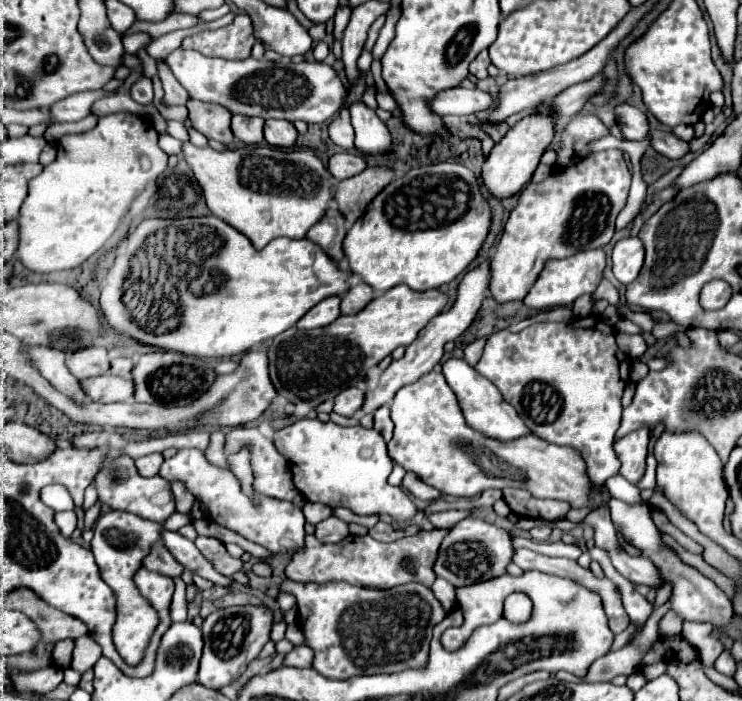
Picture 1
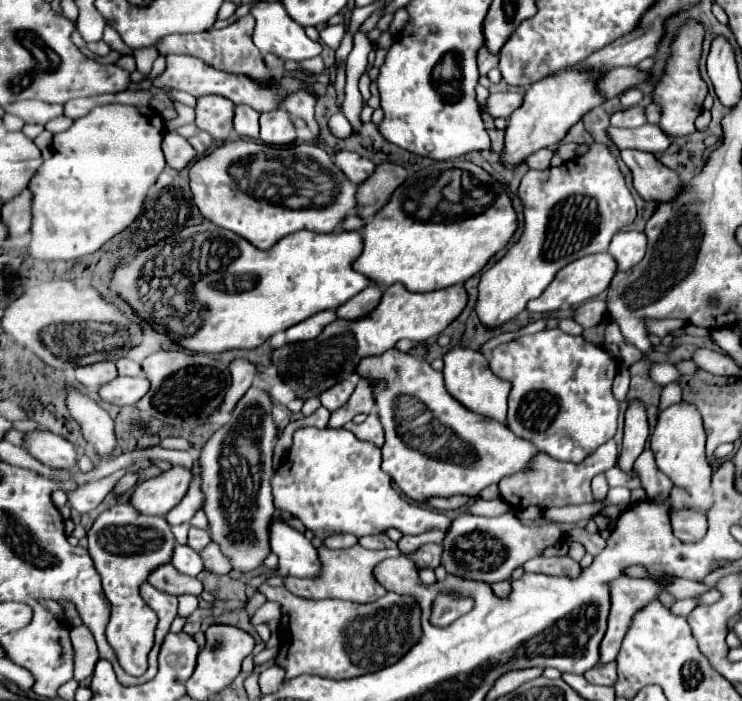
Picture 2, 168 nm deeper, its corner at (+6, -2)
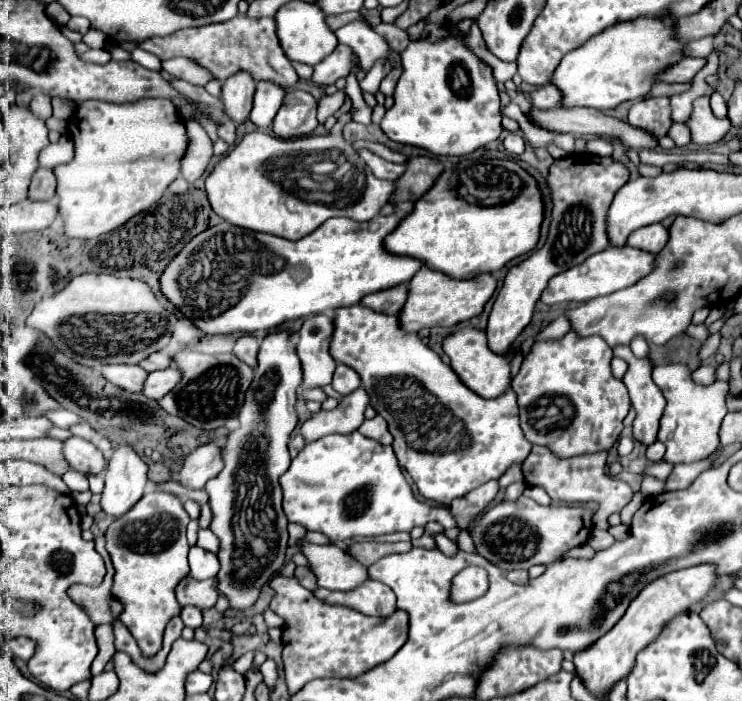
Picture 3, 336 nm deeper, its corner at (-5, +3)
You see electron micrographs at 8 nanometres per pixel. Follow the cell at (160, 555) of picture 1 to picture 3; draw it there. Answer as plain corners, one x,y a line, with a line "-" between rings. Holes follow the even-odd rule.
186,577
178,587
176,587
176,597
178,603
184,605
194,605
198,609
210,609
216,605
218,591
214,587
214,579
206,581
196,581
192,577

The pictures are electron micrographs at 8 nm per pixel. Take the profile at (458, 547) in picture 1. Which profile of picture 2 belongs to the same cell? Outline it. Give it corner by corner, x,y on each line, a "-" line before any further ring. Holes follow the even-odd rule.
463,514
453,520
449,532
443,540
441,566
447,574
461,576
465,580
477,580
485,584
495,584
511,578
511,572
519,568
523,562
541,554
543,548
555,544
563,538
563,532
555,524
547,524
541,528
523,526
515,514
503,514
499,518
481,518

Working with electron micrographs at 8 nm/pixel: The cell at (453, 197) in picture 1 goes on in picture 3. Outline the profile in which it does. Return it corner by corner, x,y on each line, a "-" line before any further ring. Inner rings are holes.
462,159
446,167
434,187
416,203
414,211
386,237
386,249
396,255
410,255
428,267
456,279
470,279
480,273
498,271
512,259
532,251
540,239
544,201
536,179
516,161
508,159

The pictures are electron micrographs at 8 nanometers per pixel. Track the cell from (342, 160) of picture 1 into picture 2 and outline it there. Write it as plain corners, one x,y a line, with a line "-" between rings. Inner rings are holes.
337,152
335,164
337,164
337,168
341,168
341,172
345,172
345,176
353,184
361,184
375,170
375,164
371,160
359,156
355,152

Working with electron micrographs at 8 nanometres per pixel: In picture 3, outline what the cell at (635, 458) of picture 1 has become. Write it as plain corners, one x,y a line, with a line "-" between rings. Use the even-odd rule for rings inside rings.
620,345
614,349
614,355
624,359
628,363
628,371
624,373
622,381
628,387
632,405
636,409
634,419
634,439
650,445
656,441
658,423
662,417
662,411
666,407
666,399
658,385
652,381
652,369
654,361
650,357
634,357
630,347

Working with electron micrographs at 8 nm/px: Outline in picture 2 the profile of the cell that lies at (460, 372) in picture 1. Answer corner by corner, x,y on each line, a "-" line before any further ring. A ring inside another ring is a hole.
453,348
443,356
443,362
445,362
445,368
443,368
445,388
457,402
461,402
467,410
473,410
475,414
507,424
507,394
511,384
493,376
485,356
469,348

